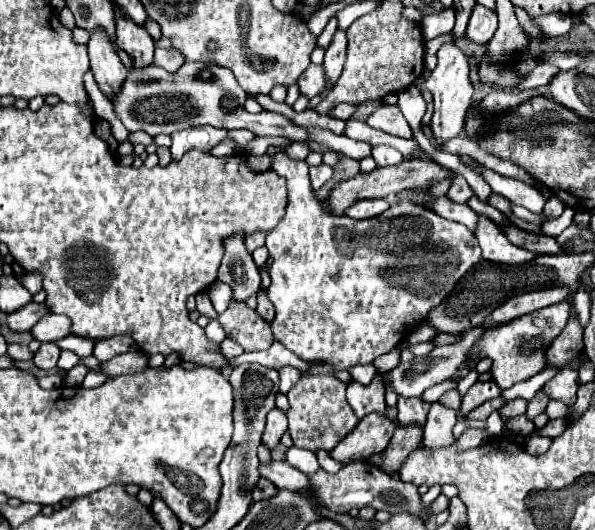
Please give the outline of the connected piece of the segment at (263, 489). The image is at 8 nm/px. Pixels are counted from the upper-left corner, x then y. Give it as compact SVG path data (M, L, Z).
M260 479L260 483L256 485L256 491L252 491L252 497L254 501L262 501L262 499L268 499L268 497L274 497L278 491L276 491L276 485L268 479Z

